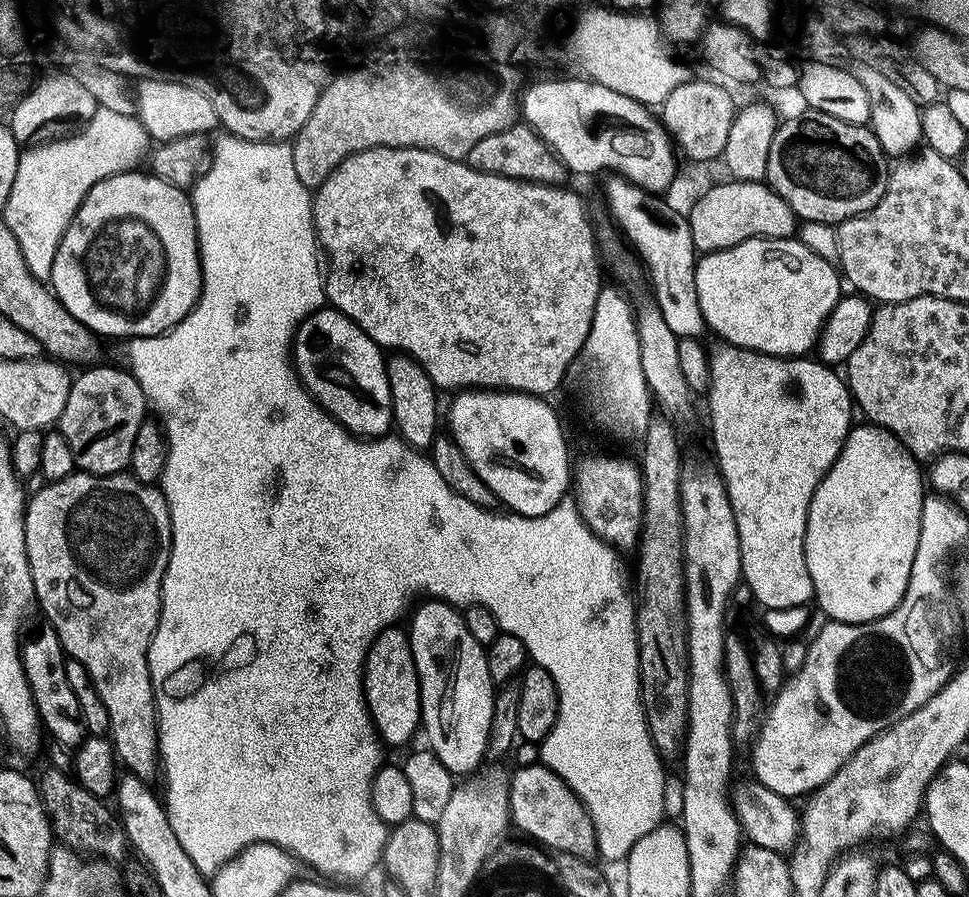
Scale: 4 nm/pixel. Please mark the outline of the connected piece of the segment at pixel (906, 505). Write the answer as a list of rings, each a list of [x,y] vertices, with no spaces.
[[[867,422],[857,423],[849,431],[838,458],[814,490],[804,539],[814,600],[820,603],[828,620],[865,624],[890,614],[898,606],[906,594],[914,554],[918,550],[925,495],[926,480],[922,475],[921,461],[911,456],[894,434]]]

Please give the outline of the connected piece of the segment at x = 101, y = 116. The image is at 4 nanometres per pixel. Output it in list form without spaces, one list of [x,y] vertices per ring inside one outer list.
[[[97,107],[83,124],[81,132],[76,132],[65,140],[52,140],[49,144],[37,143],[32,146],[37,148],[32,148],[29,152],[28,149],[21,151],[18,174],[14,174],[14,186],[10,186],[10,198],[2,210],[2,222],[11,230],[14,238],[18,238],[18,246],[22,250],[22,258],[26,258],[30,274],[45,282],[51,281],[58,246],[88,191],[98,182],[117,176],[119,172],[133,171],[139,165],[136,163],[145,159],[144,143],[149,143],[150,140],[139,119],[115,113],[112,108]]]

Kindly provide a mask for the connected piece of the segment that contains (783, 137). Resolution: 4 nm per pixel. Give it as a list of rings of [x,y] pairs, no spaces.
[[[808,110],[805,113],[805,116],[792,116],[777,127],[774,142],[770,142],[770,158],[766,162],[766,183],[801,221],[835,226],[846,218],[870,210],[879,202],[886,190],[890,164],[871,127],[842,122],[842,118],[834,118],[825,112]]]

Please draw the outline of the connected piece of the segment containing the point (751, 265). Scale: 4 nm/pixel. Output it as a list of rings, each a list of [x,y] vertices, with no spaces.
[[[789,238],[786,240],[747,240],[738,246],[723,248],[717,252],[710,252],[701,255],[696,261],[696,278],[694,287],[696,287],[696,300],[700,303],[700,312],[704,315],[704,320],[712,324],[712,328],[721,337],[721,341],[733,344],[739,348],[749,348],[755,352],[765,352],[768,356],[787,356],[789,358],[800,358],[805,354],[811,353],[816,347],[816,339],[820,336],[820,331],[824,325],[824,319],[834,310],[834,306],[839,302],[842,295],[842,276],[838,271],[837,265],[833,261],[822,258],[814,254],[801,242],[799,238]]]

